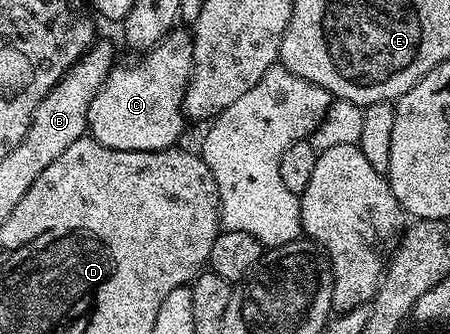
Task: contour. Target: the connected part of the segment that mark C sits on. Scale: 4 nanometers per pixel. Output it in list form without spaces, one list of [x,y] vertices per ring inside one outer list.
[[[182,27],[175,28],[153,49],[135,57],[135,61],[115,64],[100,91],[96,91],[92,107],[88,107],[89,136],[116,151],[173,149],[181,142],[178,140],[182,128],[188,125],[182,104],[190,82],[190,62],[194,59],[191,34]]]

